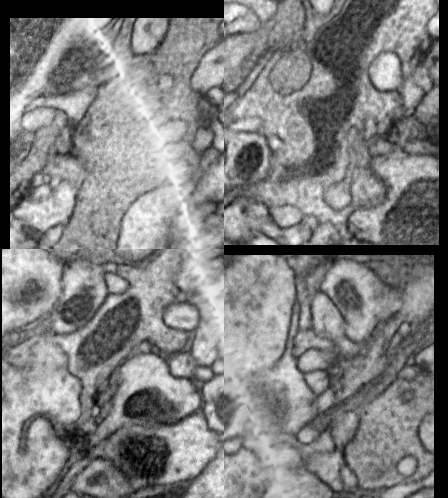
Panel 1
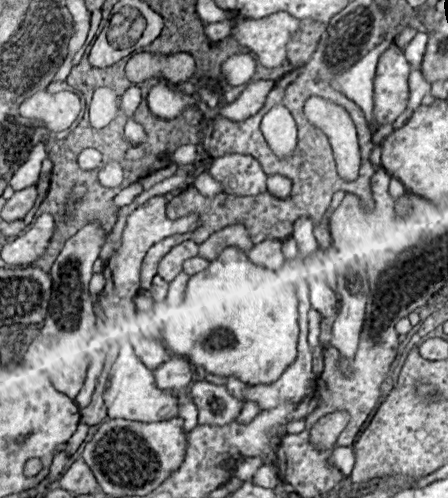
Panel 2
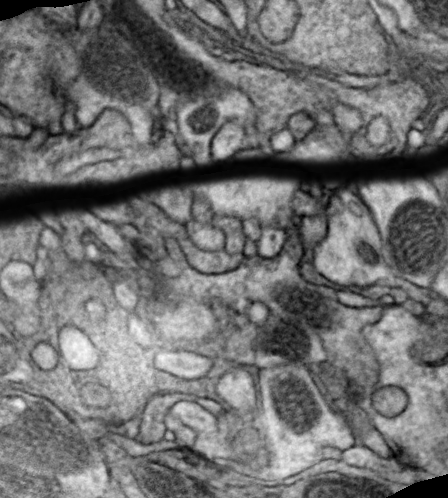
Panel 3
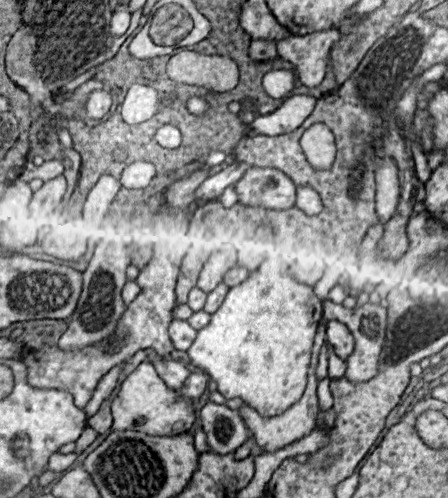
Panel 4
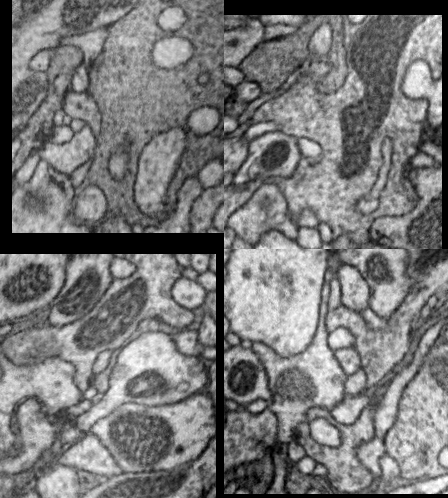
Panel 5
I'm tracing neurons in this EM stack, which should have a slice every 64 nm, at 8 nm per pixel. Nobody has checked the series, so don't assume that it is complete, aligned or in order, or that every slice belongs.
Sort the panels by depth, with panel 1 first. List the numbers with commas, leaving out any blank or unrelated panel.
1, 5, 3, 4, 2

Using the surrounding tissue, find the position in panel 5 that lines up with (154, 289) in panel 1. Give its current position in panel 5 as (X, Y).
(160, 269)

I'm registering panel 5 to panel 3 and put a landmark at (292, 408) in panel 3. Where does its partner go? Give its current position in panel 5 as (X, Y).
(23, 281)

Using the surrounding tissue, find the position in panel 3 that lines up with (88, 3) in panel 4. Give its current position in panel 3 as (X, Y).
(7, 444)

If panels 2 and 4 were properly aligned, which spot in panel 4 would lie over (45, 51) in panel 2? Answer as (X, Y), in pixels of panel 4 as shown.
(81, 41)

